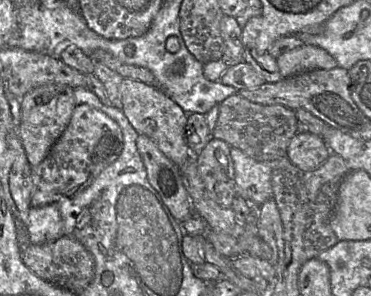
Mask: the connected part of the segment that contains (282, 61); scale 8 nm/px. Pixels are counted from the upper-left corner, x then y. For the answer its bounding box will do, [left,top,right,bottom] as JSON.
[276,44,338,79]

